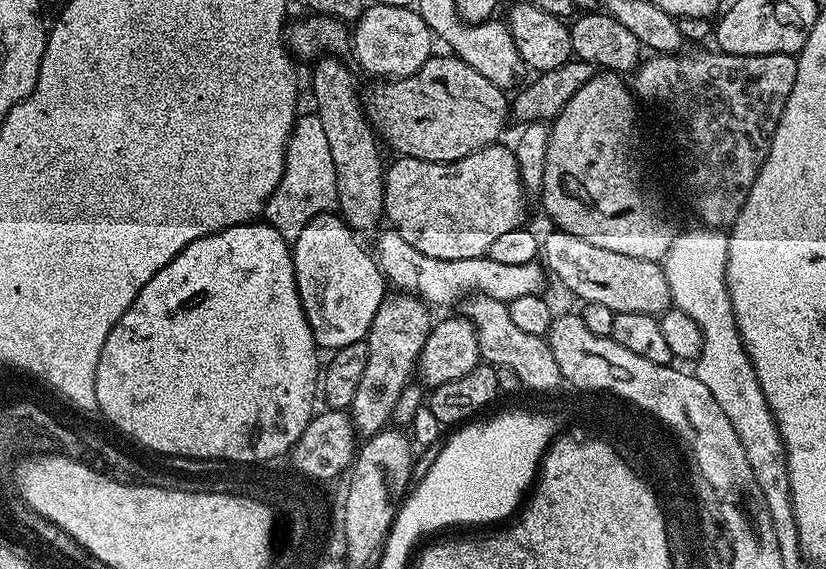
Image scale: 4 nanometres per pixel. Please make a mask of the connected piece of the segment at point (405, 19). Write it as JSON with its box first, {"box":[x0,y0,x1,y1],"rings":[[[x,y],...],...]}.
{"box":[350,2,434,81],"rings":[[[387,2],[369,3],[363,14],[354,21],[353,28],[350,32],[350,53],[352,52],[353,58],[360,63],[362,71],[369,72],[370,75],[376,76],[372,78],[379,78],[381,81],[401,80],[404,76],[414,74],[434,52],[434,37],[430,26],[422,22],[420,13],[412,6],[390,6]]]}

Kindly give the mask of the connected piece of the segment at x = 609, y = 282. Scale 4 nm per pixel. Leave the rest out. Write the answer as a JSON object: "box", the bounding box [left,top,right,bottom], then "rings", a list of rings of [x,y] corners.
{"box":[542,230,673,317],"rings":[[[552,230],[548,237],[543,237],[542,260],[547,271],[560,279],[561,286],[581,296],[584,304],[602,302],[602,306],[610,306],[610,310],[615,312],[655,317],[673,307],[666,274],[655,260],[614,254],[614,250],[605,250],[602,246],[594,246],[574,234],[559,230]]]}

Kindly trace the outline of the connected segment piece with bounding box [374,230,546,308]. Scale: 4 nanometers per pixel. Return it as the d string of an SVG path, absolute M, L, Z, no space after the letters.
M391 230L384 231L375 237L377 240L376 248L374 247L374 259L380 267L380 273L393 289L418 296L429 306L437 304L438 307L444 308L447 304L459 305L473 294L489 296L508 304L514 298L526 298L526 294L538 296L545 291L543 288L546 268L543 263L509 266L508 263L494 262L488 255L439 260L422 254L422 250L414 250L414 246L410 246L410 242L402 238L402 234Z

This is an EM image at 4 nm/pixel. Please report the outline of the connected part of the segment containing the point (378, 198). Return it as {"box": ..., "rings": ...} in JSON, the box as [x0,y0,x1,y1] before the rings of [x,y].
{"box":[312,54,386,234],"rings":[[[332,54],[317,59],[312,65],[312,96],[316,99],[314,115],[322,122],[322,130],[330,146],[330,158],[334,160],[338,215],[357,234],[375,233],[381,227],[380,220],[382,224],[385,219],[386,164],[380,161],[381,145],[372,125],[368,123],[361,97],[360,100],[356,97],[351,70]]]}

